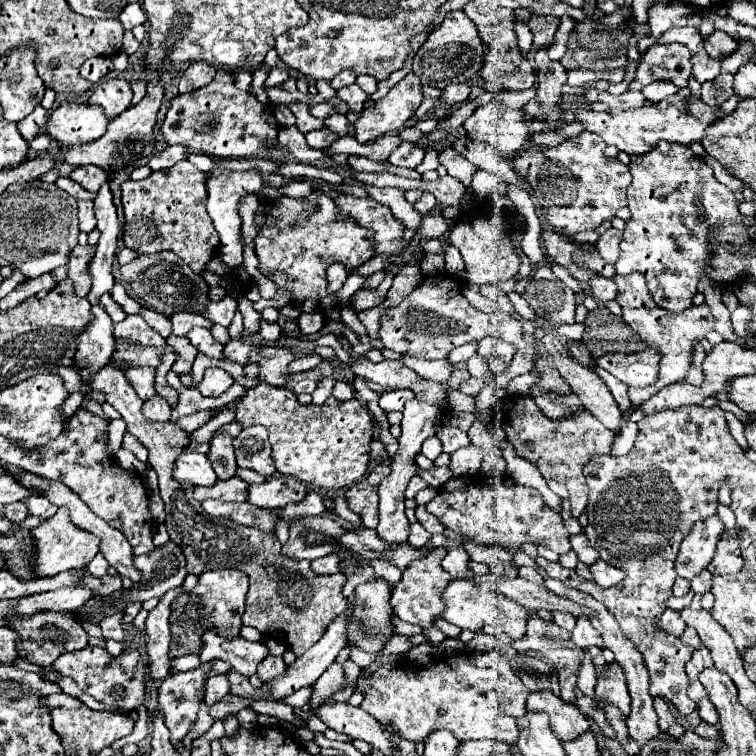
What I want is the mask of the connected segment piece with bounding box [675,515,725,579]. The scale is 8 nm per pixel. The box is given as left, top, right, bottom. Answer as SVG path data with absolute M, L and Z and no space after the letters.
M719 515L707 517L693 525L691 533L681 543L681 549L675 561L675 569L679 577L693 579L697 573L701 573L709 565L723 529L725 527Z

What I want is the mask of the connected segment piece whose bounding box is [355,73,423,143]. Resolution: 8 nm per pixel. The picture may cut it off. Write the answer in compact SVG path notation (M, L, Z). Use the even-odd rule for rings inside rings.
M407 73L391 91L377 101L377 109L363 109L355 121L355 139L359 143L371 143L377 137L397 133L405 127L413 115L413 109L421 103L421 83L415 73Z

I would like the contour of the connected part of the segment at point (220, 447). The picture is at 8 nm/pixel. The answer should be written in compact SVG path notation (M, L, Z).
M215 433L209 441L209 453L207 453L215 473L219 479L229 479L235 475L237 463L233 453L233 439L229 433Z

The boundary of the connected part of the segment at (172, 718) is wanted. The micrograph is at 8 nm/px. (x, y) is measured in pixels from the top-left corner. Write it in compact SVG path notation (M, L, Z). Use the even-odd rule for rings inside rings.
M207 661L197 669L169 675L159 687L159 707L165 715L167 729L171 731L173 745L183 743L195 725L213 663L215 661Z

